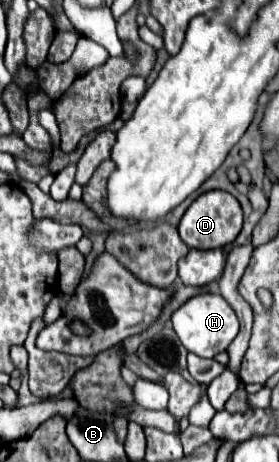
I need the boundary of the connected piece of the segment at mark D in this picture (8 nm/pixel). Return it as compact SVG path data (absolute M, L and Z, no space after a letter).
M211 190L201 194L185 212L185 216L179 222L179 234L181 240L189 248L197 250L211 250L211 248L223 248L225 244L231 244L237 234L243 228L243 210L235 196L231 196L225 190Z

